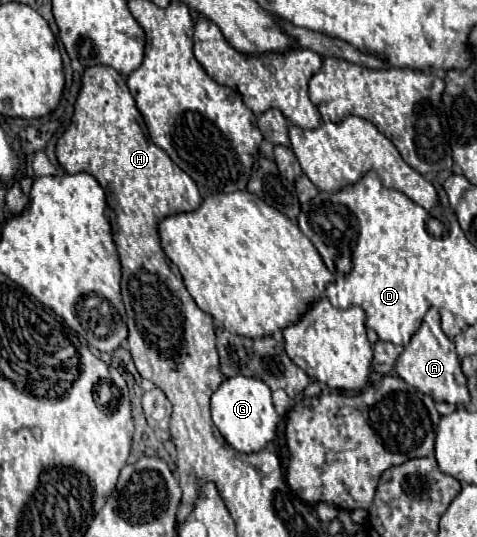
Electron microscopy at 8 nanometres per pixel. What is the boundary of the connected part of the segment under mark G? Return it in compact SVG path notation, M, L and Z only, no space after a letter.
M231 377L221 383L221 387L211 397L211 417L219 433L225 437L225 441L241 451L241 453L255 453L267 447L275 439L279 415L271 401L271 389L261 381L253 377Z

